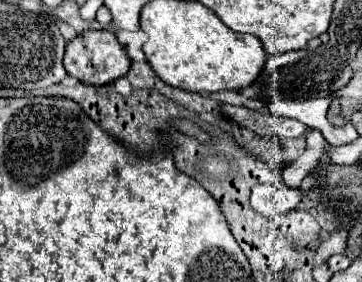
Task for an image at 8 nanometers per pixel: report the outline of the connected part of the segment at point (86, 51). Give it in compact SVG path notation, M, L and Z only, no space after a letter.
M86 30L84 34L78 34L78 38L74 38L66 46L64 68L78 82L92 84L92 86L104 86L104 84L114 82L116 78L126 76L126 72L130 68L130 60L124 52L124 46L118 44L118 40L112 32L108 32L108 30Z

